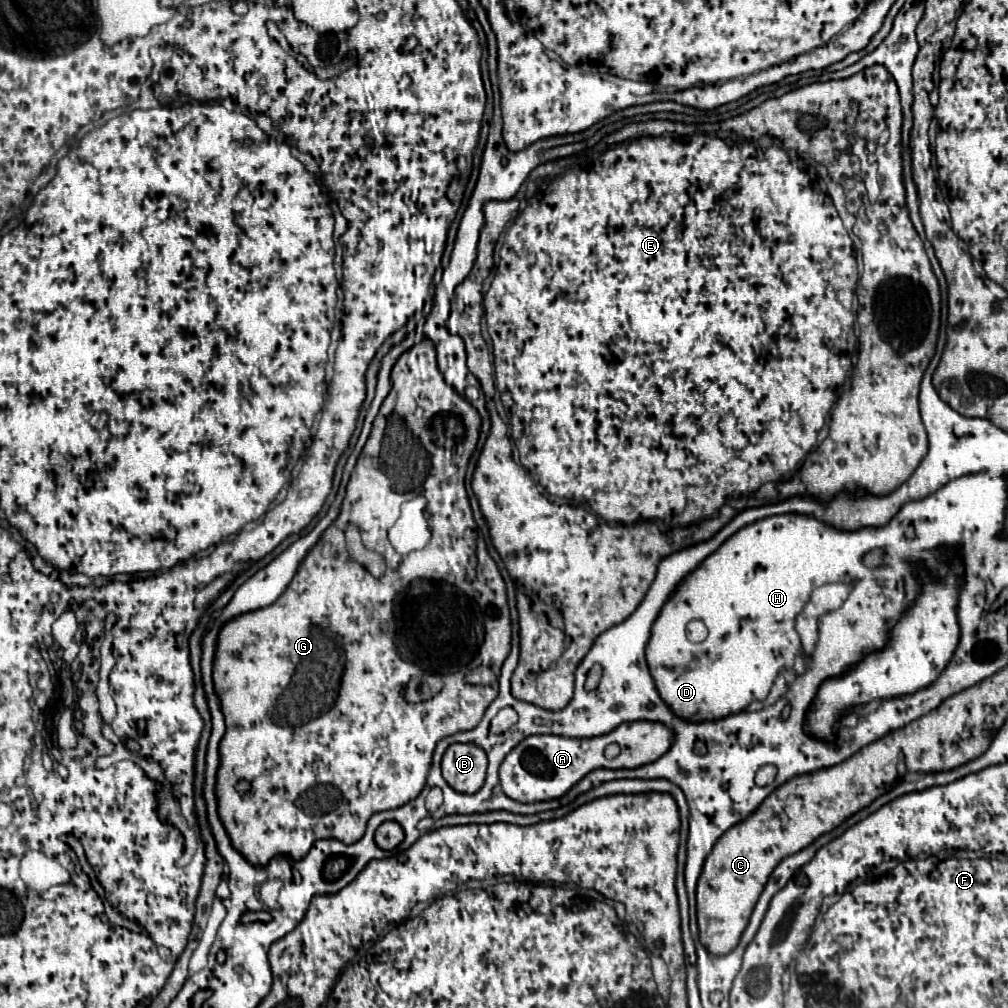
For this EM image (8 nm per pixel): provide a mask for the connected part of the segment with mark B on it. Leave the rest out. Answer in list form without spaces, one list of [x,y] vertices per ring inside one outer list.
[[[450,744],[442,756],[442,776],[456,790],[474,794],[482,788],[486,778],[488,758],[476,744]]]

